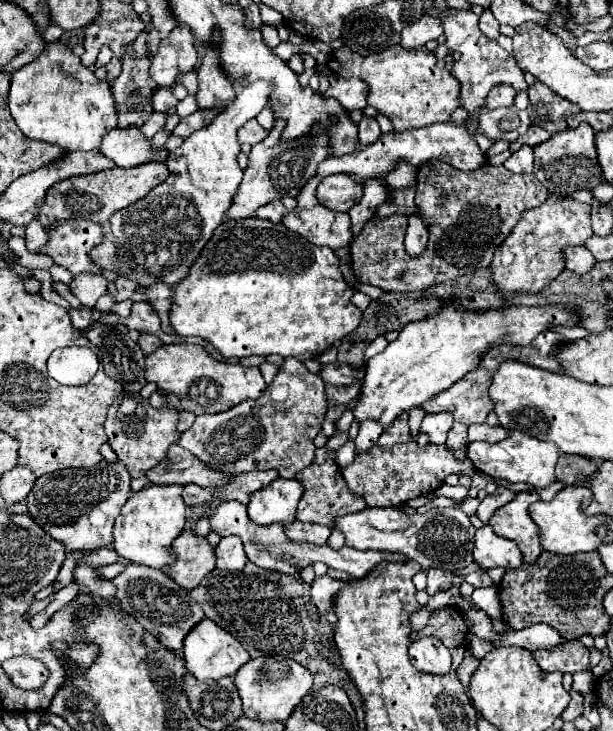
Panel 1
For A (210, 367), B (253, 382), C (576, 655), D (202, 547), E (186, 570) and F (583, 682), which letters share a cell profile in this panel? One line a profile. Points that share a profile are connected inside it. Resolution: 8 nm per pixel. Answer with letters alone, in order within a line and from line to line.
A B
C
D E
F

